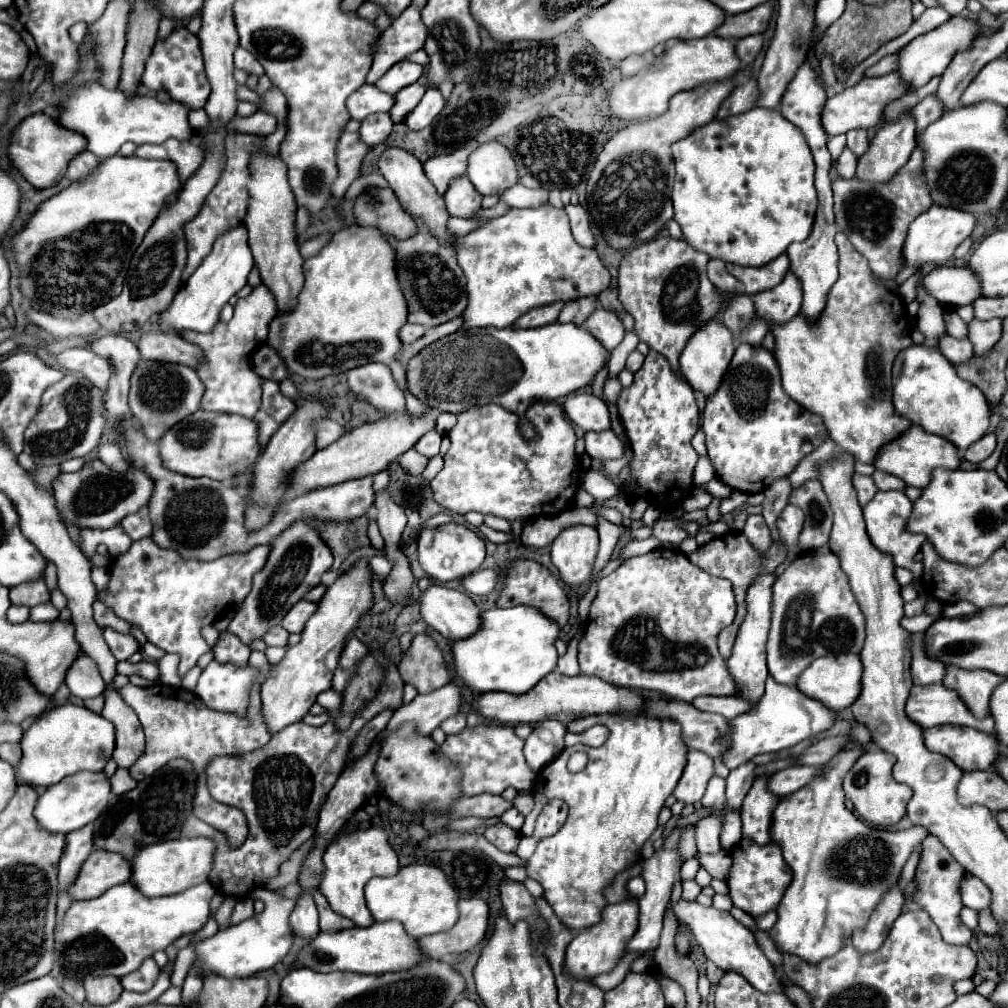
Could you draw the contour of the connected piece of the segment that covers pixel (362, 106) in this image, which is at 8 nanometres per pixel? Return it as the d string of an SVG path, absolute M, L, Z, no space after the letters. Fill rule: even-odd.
M365 85L359 87L353 95L347 99L347 109L353 119L363 121L371 113L389 111L395 105L395 97L381 91L377 85Z

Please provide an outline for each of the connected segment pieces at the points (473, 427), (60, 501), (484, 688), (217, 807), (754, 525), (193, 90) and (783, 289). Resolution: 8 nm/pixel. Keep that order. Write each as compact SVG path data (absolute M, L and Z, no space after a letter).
M555 401L535 403L525 417L535 427L535 439L523 439L523 435L519 433L521 419L497 405L473 407L473 411L463 411L461 415L457 415L457 425L449 431L451 449L445 453L445 467L431 481L437 503L453 513L491 513L507 519L509 523L529 521L539 515L559 515L567 511L571 503L575 503L575 491L579 483L575 431L571 423L563 417L563 407Z
M101 459L87 461L77 473L59 473L51 485L59 519L77 529L117 527L123 517L137 513L143 505L147 505L153 491L153 481L143 471L131 467L127 473L115 473Z
M513 607L513 609L489 609L481 613L479 629L459 641L451 641L453 671L455 677L469 689L477 693L505 691L505 693L525 693L533 689L547 673L557 665L555 639L559 637L559 627L545 619L533 607Z
M197 781L195 797L193 797L193 815L209 823L211 827L217 827L227 837L227 843L231 847L239 847L247 839L247 819L237 807L221 805L217 803L209 791L207 785Z
M749 515L747 521L745 521L745 527L743 527L743 535L747 537L747 541L761 553L765 555L769 551L769 547L773 545L771 541L771 535L769 535L769 529L763 521L761 515Z
M177 27L169 37L157 39L149 59L145 61L141 85L145 85L151 91L163 89L171 95L173 101L183 103L191 110L203 108L211 93L211 87L205 77L205 67L203 67L203 57L201 57L197 35L189 33L185 27Z
M789 271L777 287L753 295L753 301L755 315L765 319L767 325L785 325L801 309L801 285Z

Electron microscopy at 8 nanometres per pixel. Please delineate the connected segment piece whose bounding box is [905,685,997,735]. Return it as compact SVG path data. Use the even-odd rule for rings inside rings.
M945 685L937 687L913 687L905 705L907 717L917 723L921 729L953 723L981 729L987 735L997 735L993 717L985 719L985 723L977 723L969 709L961 703L955 691L949 691Z

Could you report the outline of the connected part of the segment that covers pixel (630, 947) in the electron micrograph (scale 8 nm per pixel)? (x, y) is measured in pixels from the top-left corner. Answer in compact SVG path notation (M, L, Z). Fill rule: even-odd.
M673 829L671 837L665 841L663 849L661 851L655 851L655 855L647 861L643 861L643 881L647 885L647 891L645 895L639 899L639 927L635 931L635 935L631 937L631 941L627 943L625 947L625 955L629 953L643 953L643 951L649 951L649 949L657 949L659 945L659 933L661 933L661 925L663 925L663 911L669 903L669 895L671 895L671 887L675 881L679 881L679 867L681 867L681 861L679 861L679 855L675 851L677 847L677 841L679 841L679 833L681 829Z

